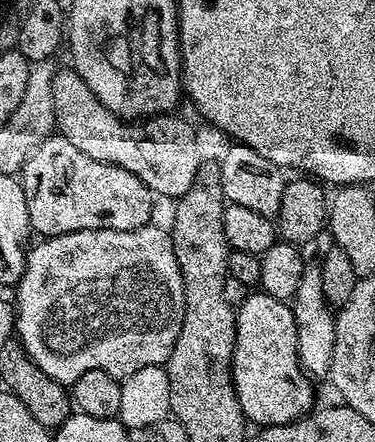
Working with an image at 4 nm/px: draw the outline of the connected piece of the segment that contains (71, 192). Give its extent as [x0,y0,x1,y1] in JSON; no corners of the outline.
[20,136,156,238]

